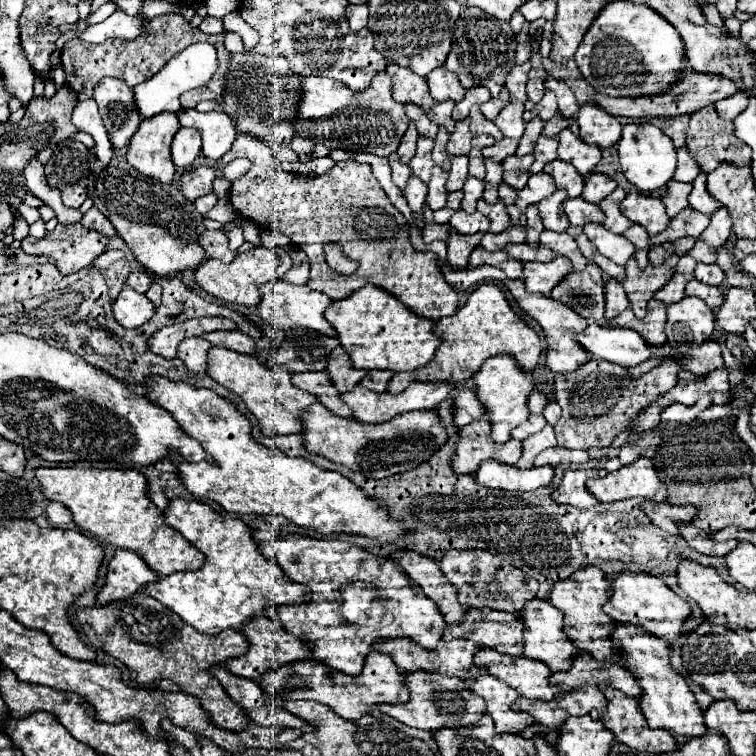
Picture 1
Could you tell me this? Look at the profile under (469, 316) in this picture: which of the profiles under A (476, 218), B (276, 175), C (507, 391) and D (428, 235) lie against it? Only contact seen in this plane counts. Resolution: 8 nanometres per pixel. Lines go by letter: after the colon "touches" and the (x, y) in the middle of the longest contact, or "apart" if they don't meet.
A: apart
B: touches (448, 315)
C: touches (501, 353)
D: apart

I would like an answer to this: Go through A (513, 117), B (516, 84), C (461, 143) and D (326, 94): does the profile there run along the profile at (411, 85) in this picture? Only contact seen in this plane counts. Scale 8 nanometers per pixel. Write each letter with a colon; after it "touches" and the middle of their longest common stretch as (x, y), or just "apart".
A: apart
B: apart
C: apart
D: touches (391, 89)

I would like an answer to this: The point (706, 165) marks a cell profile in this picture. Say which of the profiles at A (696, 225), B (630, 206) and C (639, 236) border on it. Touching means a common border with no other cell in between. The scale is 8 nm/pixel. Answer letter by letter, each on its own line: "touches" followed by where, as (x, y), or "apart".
A: apart
B: apart
C: apart

